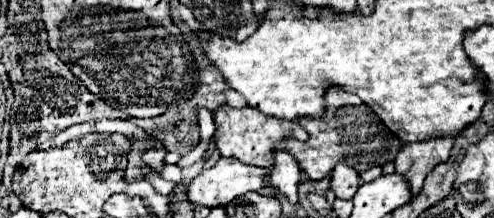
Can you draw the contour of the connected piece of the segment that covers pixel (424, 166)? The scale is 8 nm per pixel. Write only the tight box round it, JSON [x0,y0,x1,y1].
[394,135,454,197]

